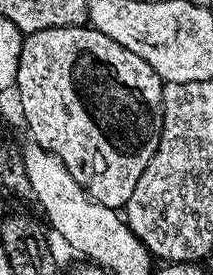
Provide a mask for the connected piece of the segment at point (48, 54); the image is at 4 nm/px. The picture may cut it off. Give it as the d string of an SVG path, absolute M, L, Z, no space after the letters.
M89 25L44 29L26 35L22 40L16 92L18 91L18 103L22 106L22 115L26 118L26 127L30 130L29 138L33 142L39 143L46 151L51 151L64 165L64 169L68 169L68 173L74 180L92 196L95 203L105 207L125 208L128 197L132 197L132 189L136 189L136 181L140 181L140 173L144 173L144 169L148 169L148 161L152 161L152 157L160 145L163 86L164 81L154 72L152 65L148 65L148 61L144 61L144 57L136 57L136 53L132 53L132 49L124 49L124 45L120 45L120 41L112 41L112 37L100 33Z

